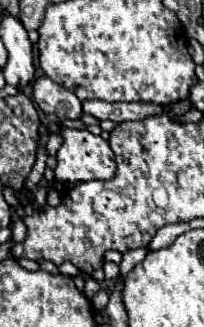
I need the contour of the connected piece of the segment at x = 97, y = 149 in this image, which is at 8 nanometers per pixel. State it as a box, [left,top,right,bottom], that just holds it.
[54,129,116,183]

